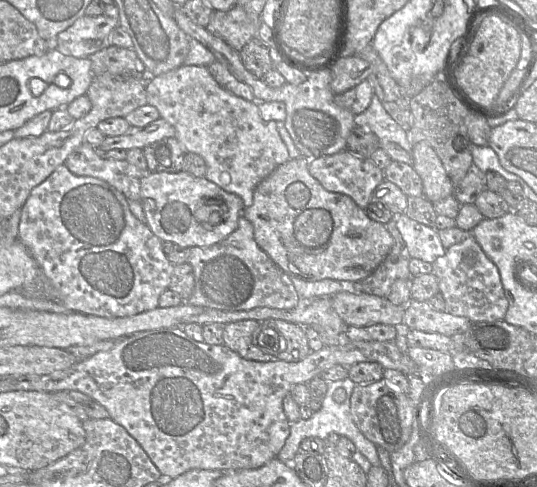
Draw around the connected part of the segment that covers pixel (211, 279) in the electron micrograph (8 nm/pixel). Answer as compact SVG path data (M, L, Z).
M243 215L238 219L236 230L222 241L207 247L189 248L188 263L194 271L195 287L191 297L184 302L194 306L222 311L247 311L261 307L292 310L299 304L298 293L290 276L258 246L253 225Z

